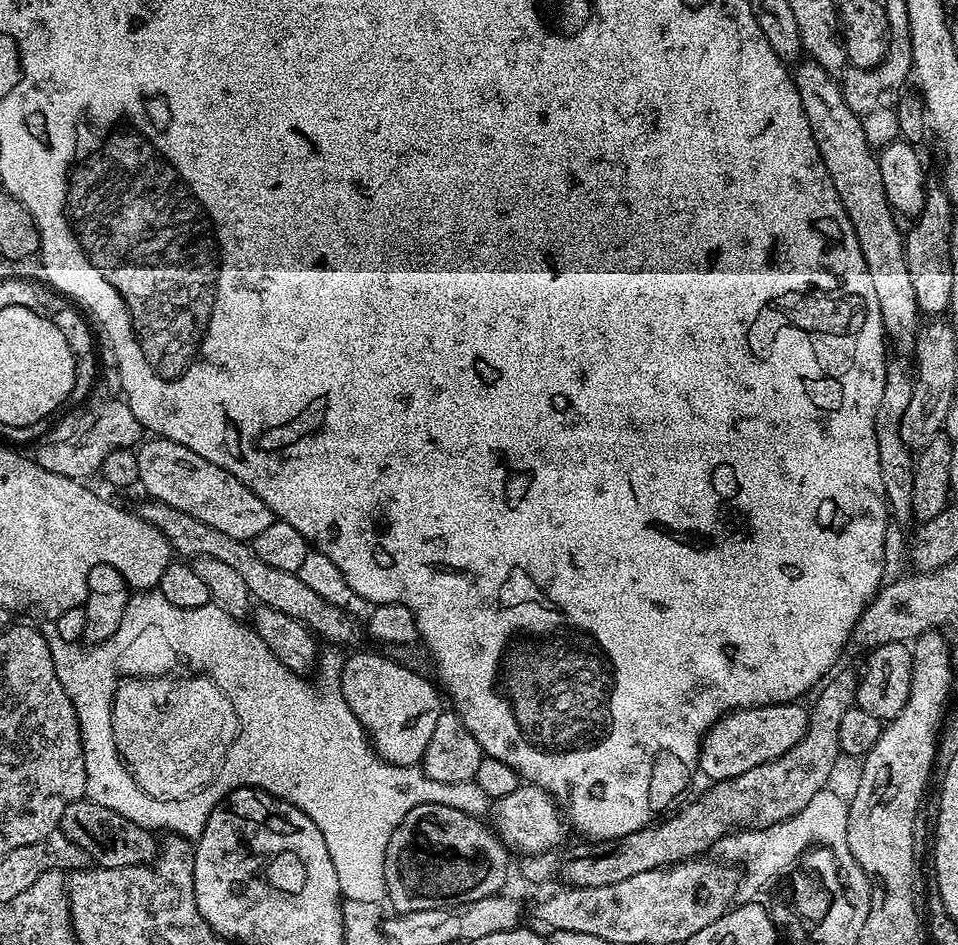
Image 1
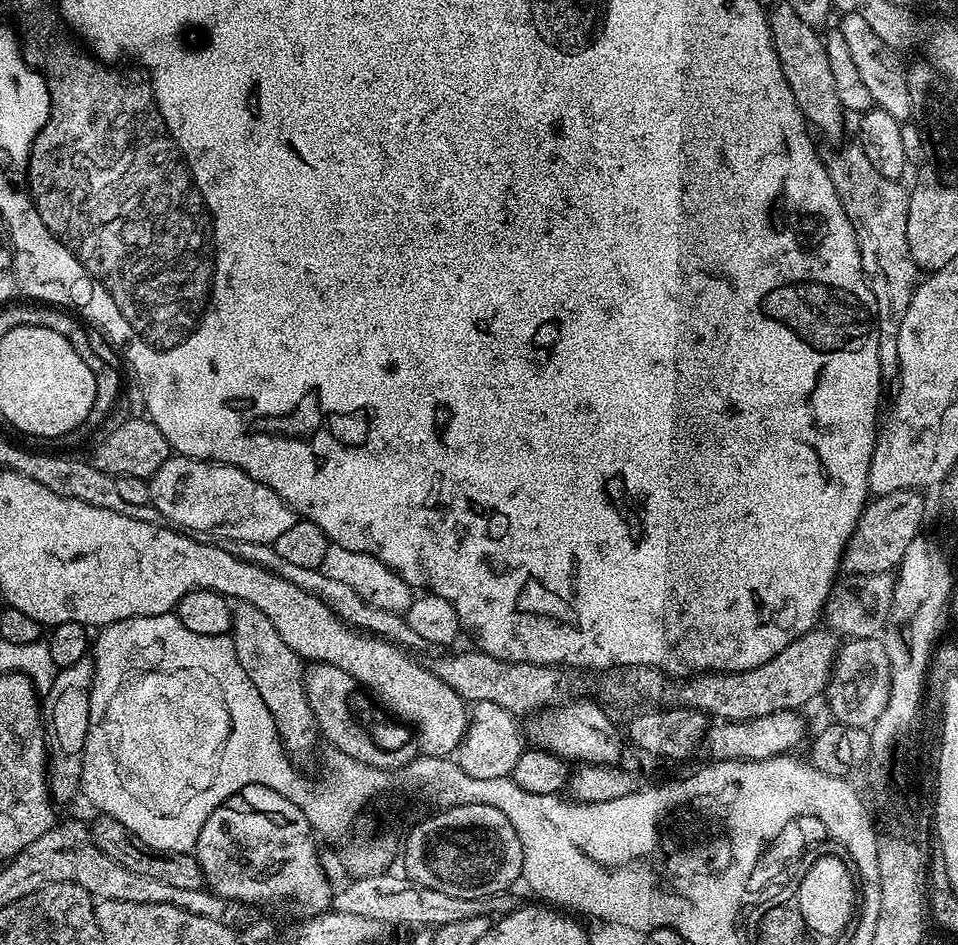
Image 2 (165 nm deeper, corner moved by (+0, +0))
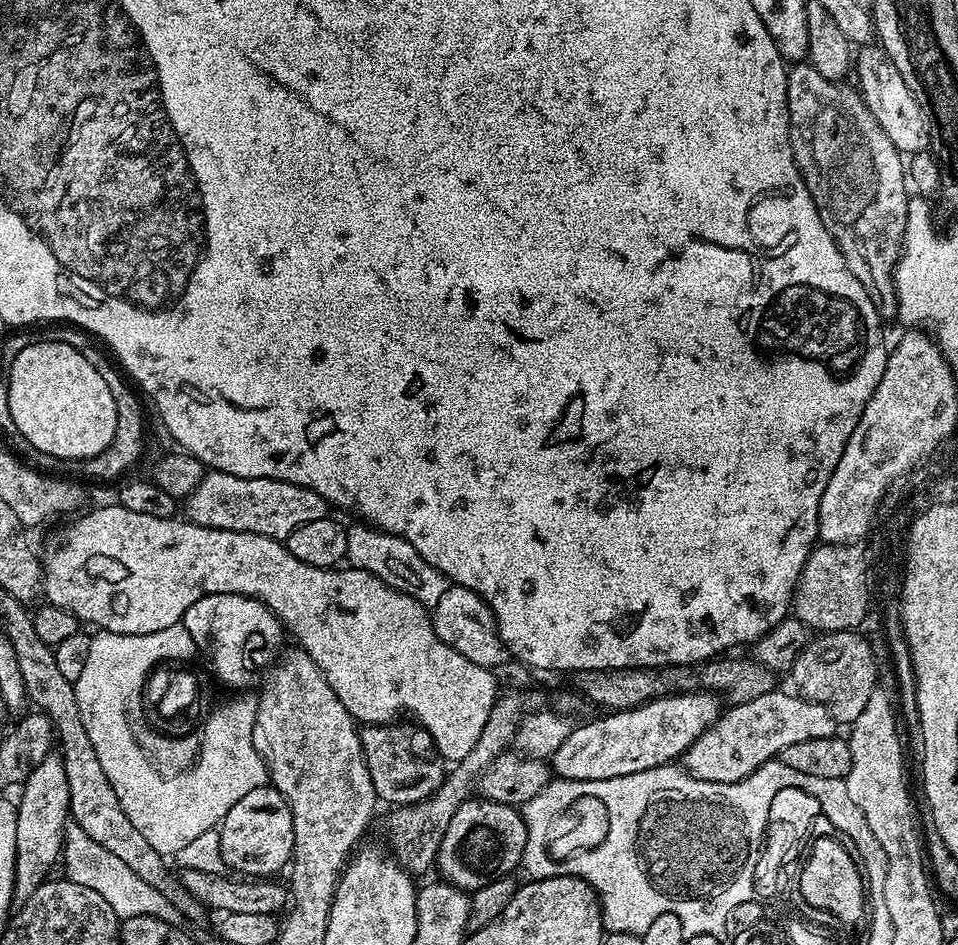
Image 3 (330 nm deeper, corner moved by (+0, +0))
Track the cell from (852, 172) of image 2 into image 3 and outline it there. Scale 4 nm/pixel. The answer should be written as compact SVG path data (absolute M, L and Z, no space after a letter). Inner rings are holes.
M807 62L797 63L789 71L786 106L790 150L800 177L806 182L806 190L810 190L810 198L814 198L814 206L822 218L822 226L826 226L826 230L834 238L842 258L846 258L850 274L854 274L854 278L862 282L880 317L895 317L898 301L894 273L896 261L902 255L904 218L910 199L910 188L906 183L906 160L894 146L894 142L886 138L882 126L878 126L874 114L870 114L859 91L849 84L822 78L822 74L818 74L818 70L814 70Z

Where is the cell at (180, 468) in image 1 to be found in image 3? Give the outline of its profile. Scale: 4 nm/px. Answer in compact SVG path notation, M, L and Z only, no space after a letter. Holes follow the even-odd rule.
M205 471L202 482L188 497L187 519L198 526L262 534L281 542L306 522L318 522L329 515L330 505L306 486L270 478L238 478L225 472Z

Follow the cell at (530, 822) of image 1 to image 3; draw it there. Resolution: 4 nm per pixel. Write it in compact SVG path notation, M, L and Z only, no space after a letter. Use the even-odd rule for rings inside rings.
M773 690L762 694L762 698L754 698L750 702L733 704L725 707L714 724L711 724L692 745L684 751L682 767L694 778L706 782L738 782L744 780L754 770L758 770L767 760L779 757L780 752L791 743L806 742L811 738L824 738L835 735L838 725L828 710L820 703L805 700L793 693Z

